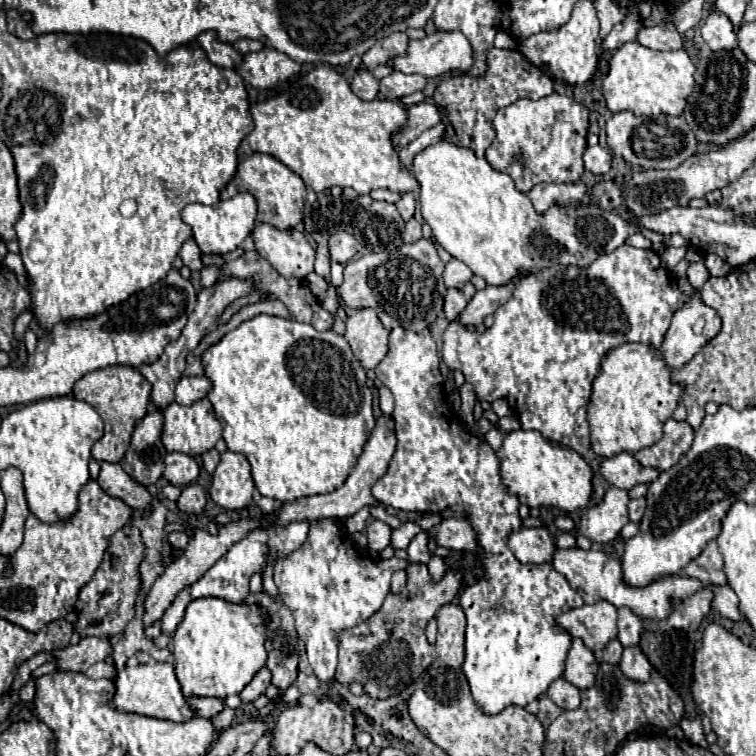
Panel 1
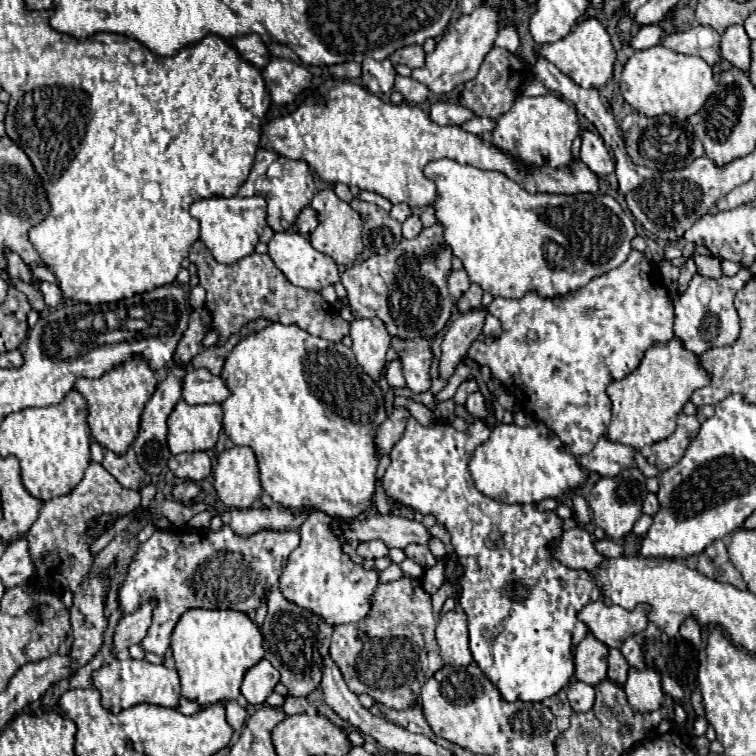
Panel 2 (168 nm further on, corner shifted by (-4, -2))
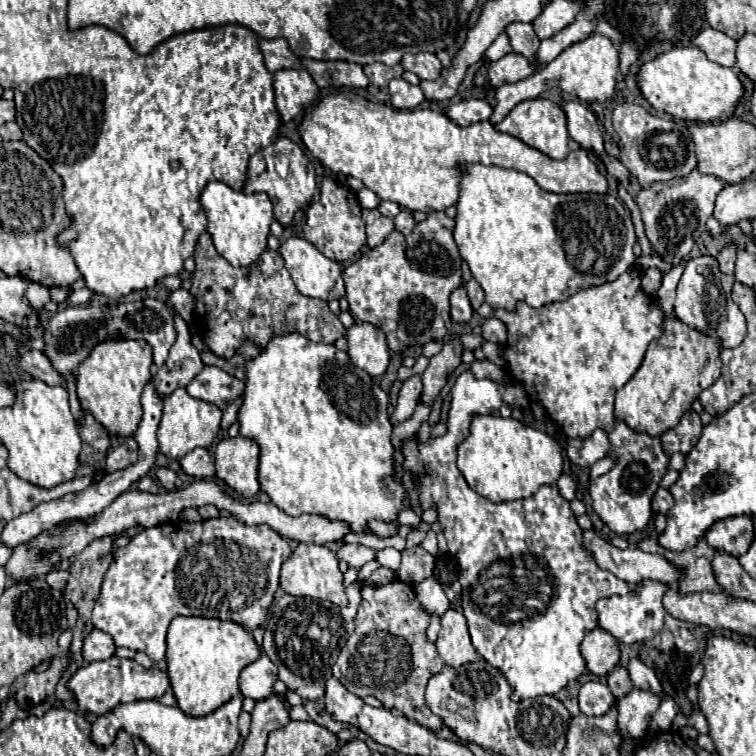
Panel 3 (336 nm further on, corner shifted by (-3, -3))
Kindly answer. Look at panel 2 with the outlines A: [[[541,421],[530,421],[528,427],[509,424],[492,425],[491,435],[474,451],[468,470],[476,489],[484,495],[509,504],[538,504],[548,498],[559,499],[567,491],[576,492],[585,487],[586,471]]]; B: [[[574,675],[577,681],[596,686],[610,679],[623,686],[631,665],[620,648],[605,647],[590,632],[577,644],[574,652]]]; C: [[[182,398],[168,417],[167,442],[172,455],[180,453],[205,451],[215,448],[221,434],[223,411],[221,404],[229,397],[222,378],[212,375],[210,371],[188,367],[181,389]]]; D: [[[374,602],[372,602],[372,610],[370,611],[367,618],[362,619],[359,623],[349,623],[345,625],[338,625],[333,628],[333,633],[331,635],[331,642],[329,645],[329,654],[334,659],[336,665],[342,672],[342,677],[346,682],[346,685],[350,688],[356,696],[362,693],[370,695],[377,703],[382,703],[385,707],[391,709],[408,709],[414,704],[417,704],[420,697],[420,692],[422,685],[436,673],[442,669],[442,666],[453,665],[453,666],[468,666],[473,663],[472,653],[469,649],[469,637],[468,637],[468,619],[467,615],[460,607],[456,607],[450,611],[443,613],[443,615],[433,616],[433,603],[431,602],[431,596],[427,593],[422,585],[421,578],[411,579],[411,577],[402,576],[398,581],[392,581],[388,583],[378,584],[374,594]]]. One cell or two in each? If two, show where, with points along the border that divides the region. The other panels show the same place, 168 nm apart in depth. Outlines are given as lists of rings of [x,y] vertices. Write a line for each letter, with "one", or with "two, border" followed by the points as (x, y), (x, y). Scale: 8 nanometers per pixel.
A: one
B: two, border (609, 648), (606, 658), (607, 678)
C: two, border (181, 400), (189, 404), (208, 404), (214, 402), (220, 404)
D: two, border (438, 617), (434, 634), (439, 655), (445, 664)

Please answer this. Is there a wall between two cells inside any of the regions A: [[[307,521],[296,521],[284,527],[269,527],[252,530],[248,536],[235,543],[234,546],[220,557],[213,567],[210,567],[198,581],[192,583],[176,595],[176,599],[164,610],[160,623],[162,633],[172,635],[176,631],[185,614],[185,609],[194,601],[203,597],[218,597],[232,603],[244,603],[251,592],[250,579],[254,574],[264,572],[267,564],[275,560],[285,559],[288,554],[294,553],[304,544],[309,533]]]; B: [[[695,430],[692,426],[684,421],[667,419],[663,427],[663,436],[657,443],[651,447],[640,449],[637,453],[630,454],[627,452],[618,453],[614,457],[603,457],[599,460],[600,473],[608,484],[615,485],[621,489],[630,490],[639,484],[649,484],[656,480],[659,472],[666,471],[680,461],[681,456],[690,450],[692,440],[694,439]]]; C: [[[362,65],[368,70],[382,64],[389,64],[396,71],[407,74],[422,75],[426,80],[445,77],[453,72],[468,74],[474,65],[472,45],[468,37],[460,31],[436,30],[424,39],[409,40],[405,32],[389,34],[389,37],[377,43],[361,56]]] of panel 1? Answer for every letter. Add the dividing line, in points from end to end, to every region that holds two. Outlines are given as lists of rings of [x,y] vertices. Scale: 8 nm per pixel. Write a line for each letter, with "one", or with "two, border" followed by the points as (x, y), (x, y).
A: one
B: two, border (633, 454), (644, 466), (652, 466), (659, 471)
C: two, border (409, 40), (404, 54), (394, 56), (387, 63)

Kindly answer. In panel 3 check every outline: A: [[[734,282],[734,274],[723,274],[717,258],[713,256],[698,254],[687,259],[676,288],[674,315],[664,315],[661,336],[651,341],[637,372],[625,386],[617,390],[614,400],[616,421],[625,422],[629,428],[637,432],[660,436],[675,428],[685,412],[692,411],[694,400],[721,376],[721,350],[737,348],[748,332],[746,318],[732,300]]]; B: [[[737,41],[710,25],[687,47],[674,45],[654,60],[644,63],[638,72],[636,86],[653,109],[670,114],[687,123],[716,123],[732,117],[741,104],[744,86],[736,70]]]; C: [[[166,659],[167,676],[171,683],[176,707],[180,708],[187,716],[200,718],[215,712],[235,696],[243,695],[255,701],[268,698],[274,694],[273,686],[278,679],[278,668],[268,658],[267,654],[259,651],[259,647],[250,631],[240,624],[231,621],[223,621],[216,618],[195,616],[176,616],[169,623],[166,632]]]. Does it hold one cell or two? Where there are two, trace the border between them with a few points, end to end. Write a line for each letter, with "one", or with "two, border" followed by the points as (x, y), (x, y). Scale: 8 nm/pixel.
A: two, border (673, 316), (676, 316), (691, 328), (713, 335), (718, 339), (722, 348)
B: two, border (691, 45), (698, 47), (713, 61), (734, 67)
C: two, border (262, 652), (239, 673), (237, 682), (241, 694)

